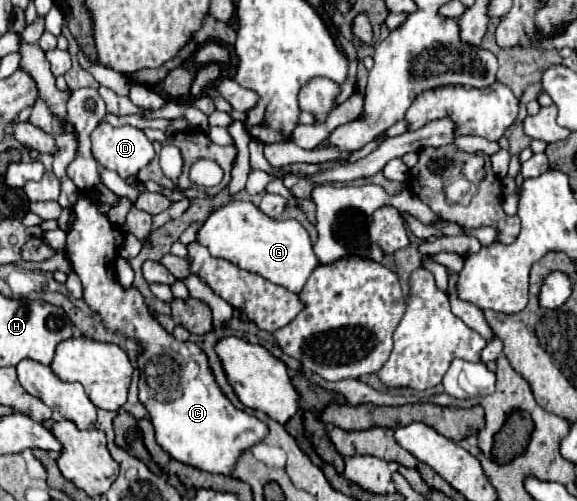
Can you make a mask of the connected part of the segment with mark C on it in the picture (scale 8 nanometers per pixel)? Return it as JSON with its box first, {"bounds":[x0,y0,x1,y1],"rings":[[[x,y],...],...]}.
{"bounds":[66,194,268,476],"rings":[[[80,194],[78,202],[74,204],[74,214],[76,222],[68,232],[68,246],[66,246],[66,256],[70,258],[74,272],[78,274],[82,286],[84,286],[84,302],[90,306],[90,310],[98,312],[102,318],[104,328],[114,330],[126,338],[138,340],[142,352],[138,354],[138,370],[140,370],[140,402],[146,406],[150,412],[150,420],[156,430],[156,440],[158,444],[178,462],[194,466],[198,470],[206,470],[212,474],[224,474],[230,476],[238,458],[258,442],[262,442],[268,434],[268,426],[260,422],[256,416],[246,414],[244,410],[238,410],[226,394],[220,390],[216,384],[216,378],[210,370],[208,356],[194,344],[194,342],[180,342],[172,334],[168,334],[154,316],[150,316],[148,306],[142,298],[142,294],[136,288],[124,290],[120,282],[116,280],[114,264],[110,260],[116,260],[118,256],[118,244],[124,242],[124,236],[116,226],[110,224],[106,216],[98,212],[98,206],[88,194]]]}

